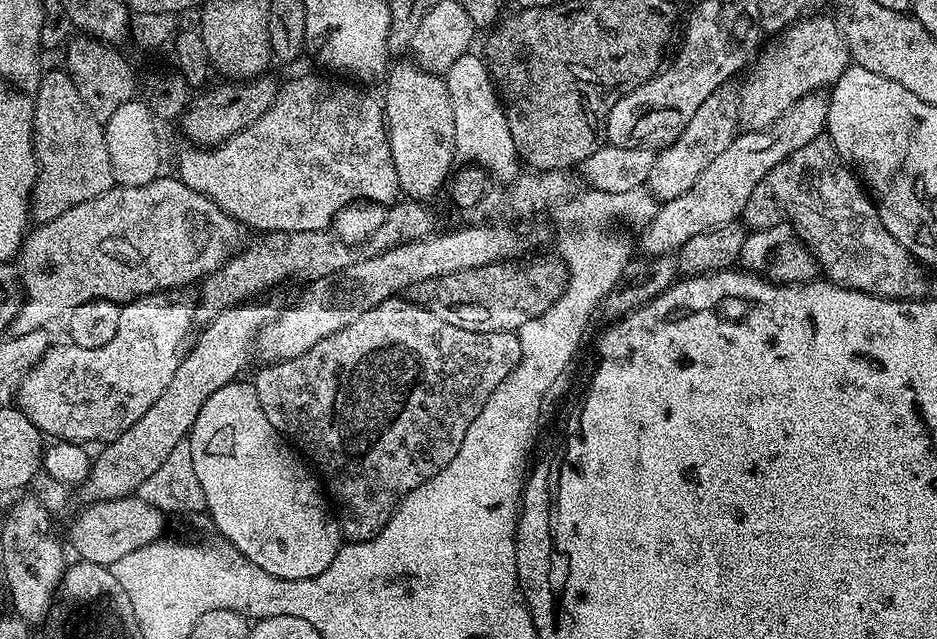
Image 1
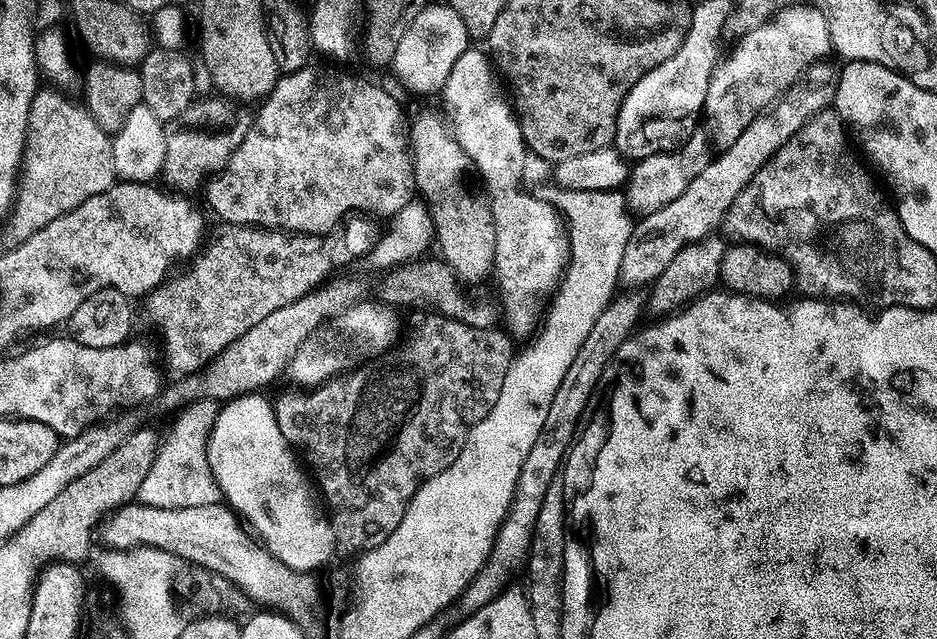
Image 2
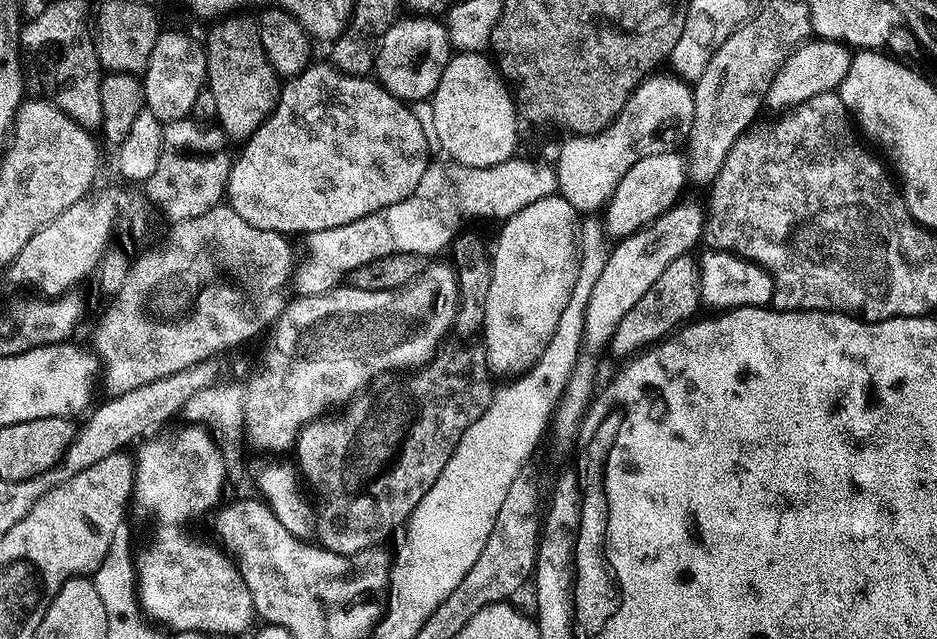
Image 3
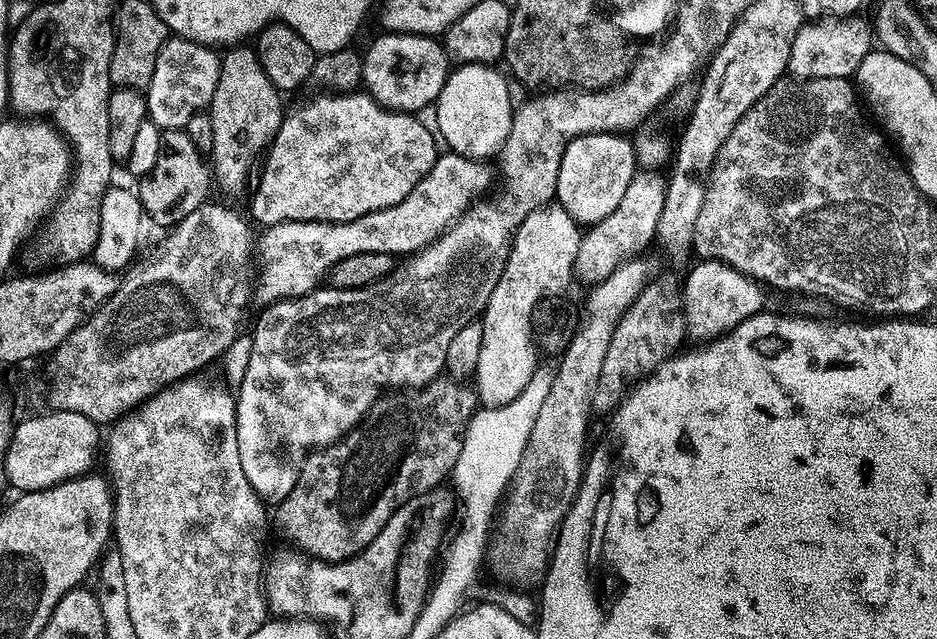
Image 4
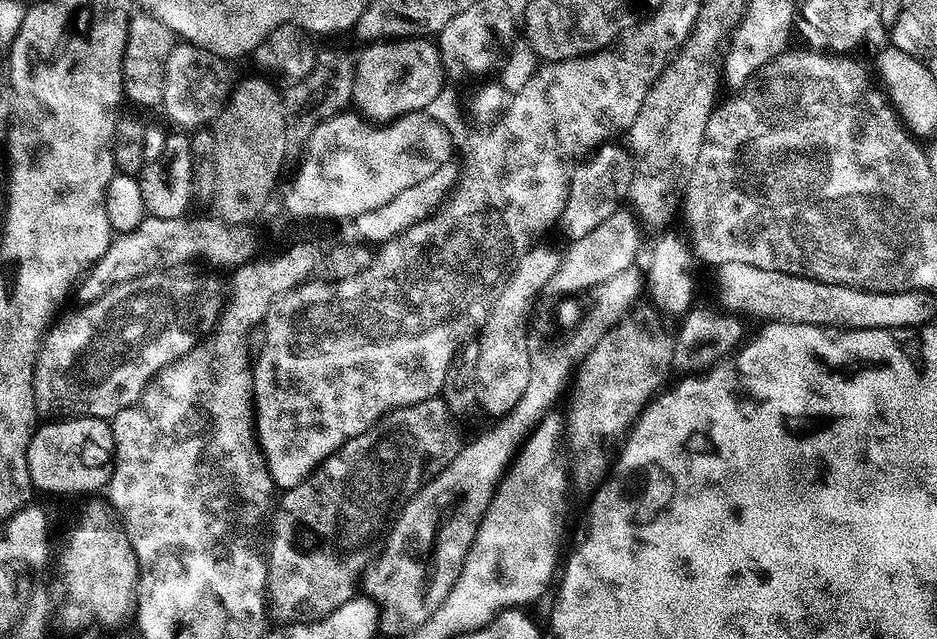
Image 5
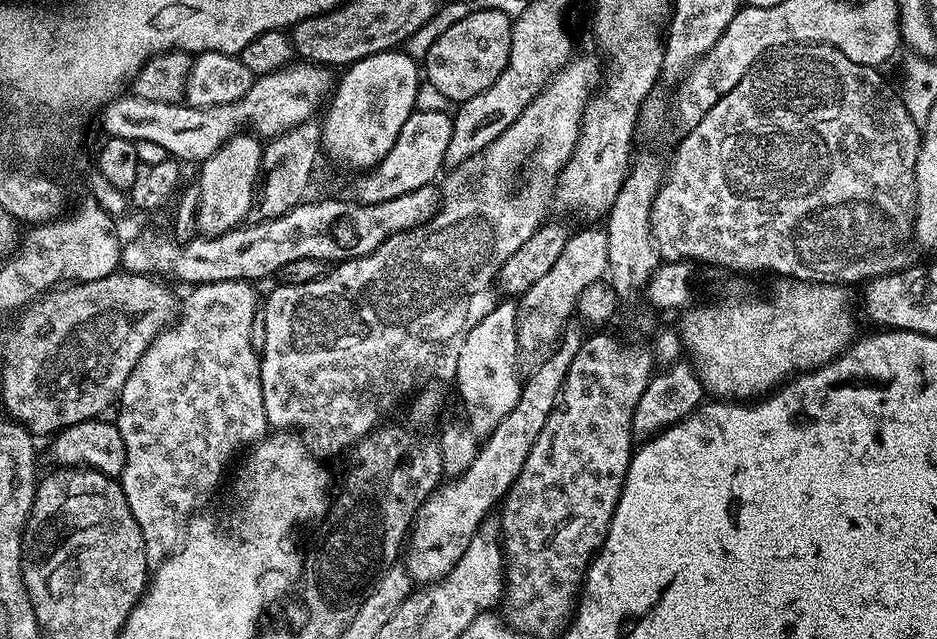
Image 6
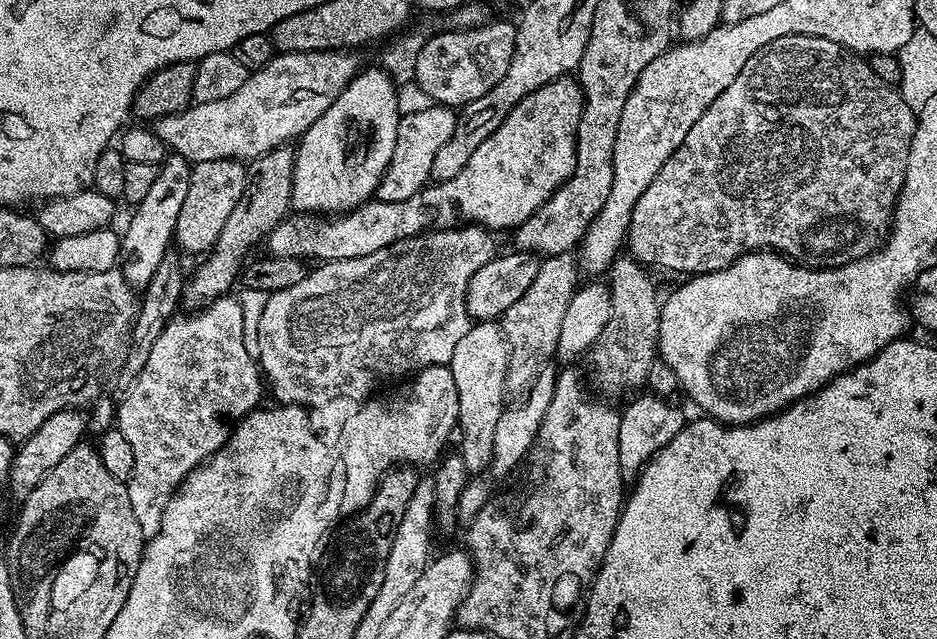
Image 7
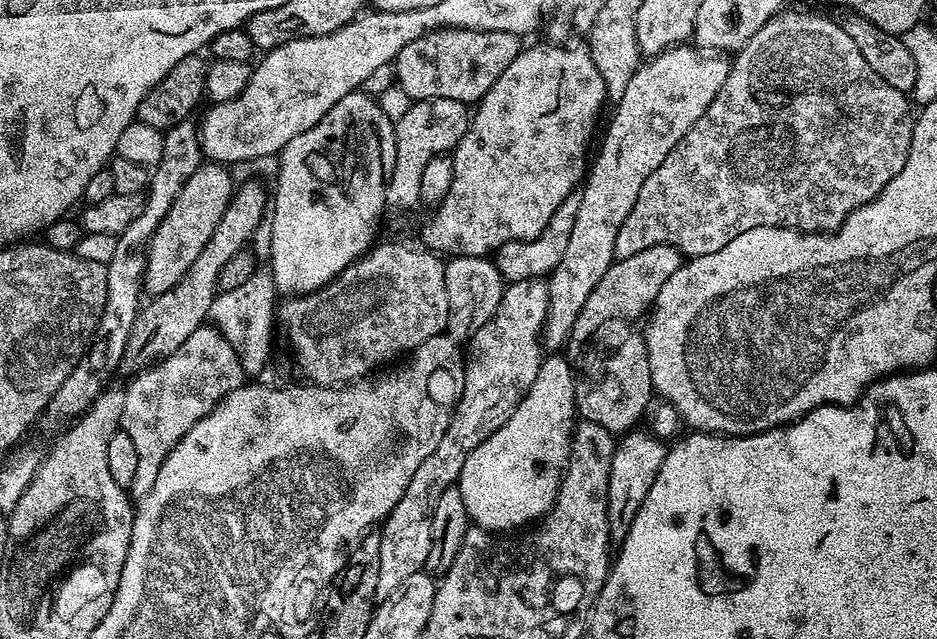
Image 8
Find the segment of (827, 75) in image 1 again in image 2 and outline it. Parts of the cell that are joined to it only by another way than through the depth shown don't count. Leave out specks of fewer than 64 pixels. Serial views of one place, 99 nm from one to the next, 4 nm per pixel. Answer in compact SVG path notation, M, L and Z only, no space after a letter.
M794 2L788 8L780 8L771 20L757 23L755 26L757 28L750 29L733 46L729 56L727 53L717 63L708 83L702 116L706 124L708 120L709 133L707 132L707 135L710 137L711 147L716 150L723 150L732 145L738 138L738 134L742 134L742 130L750 126L750 122L754 122L756 117L765 110L771 109L777 103L778 98L799 81L810 64L823 61L827 57L824 55L833 51L826 18L822 18L822 10L818 10L810 2L804 2L804 4Z

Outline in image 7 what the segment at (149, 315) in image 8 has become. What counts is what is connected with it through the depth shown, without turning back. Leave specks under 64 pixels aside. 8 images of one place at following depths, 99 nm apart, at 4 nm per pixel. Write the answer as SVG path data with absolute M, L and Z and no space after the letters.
M292 146L275 148L261 156L253 156L247 161L248 177L242 190L242 198L238 198L238 206L226 218L226 226L222 226L222 234L218 234L218 242L203 257L204 260L196 268L193 276L187 277L182 297L189 309L199 310L214 302L220 296L229 295L240 279L241 271L249 257L248 251L256 243L263 241L289 215L292 205L292 187L294 186L294 162L296 149Z

